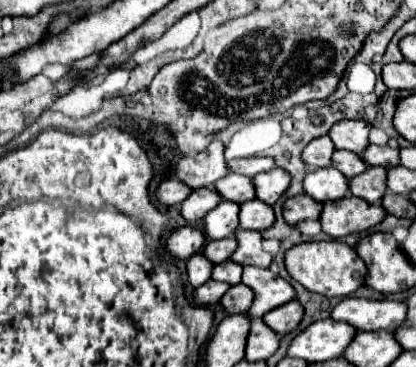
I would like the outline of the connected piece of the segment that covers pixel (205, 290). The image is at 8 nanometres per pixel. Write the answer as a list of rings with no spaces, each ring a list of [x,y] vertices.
[[[208,280],[206,284],[198,286],[196,292],[194,292],[194,298],[198,304],[216,304],[220,302],[220,298],[224,296],[224,292],[230,288],[230,284],[222,284],[222,282],[216,282],[216,280]]]

